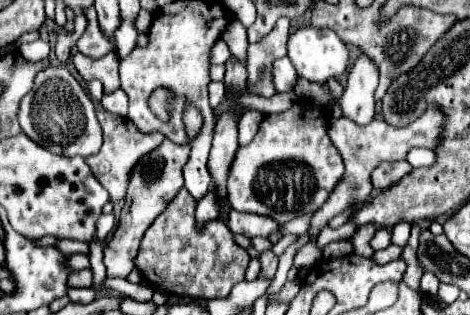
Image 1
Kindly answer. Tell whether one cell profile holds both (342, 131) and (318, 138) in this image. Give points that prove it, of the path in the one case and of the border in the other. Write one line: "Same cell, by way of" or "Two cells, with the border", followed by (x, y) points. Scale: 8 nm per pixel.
Two cells, with the border (315, 212), (322, 208), (330, 193), (345, 175), (345, 165), (341, 154), (333, 145), (328, 135), (330, 119)

